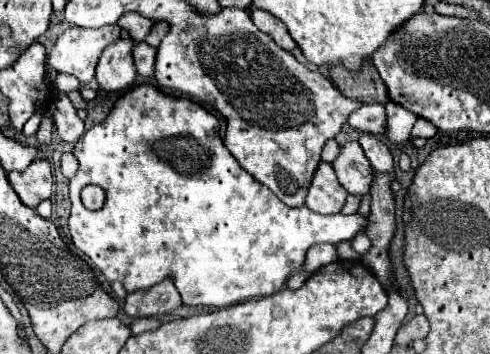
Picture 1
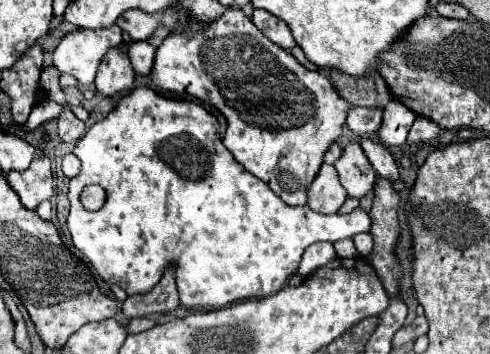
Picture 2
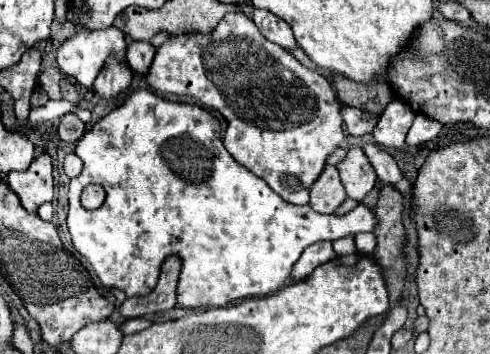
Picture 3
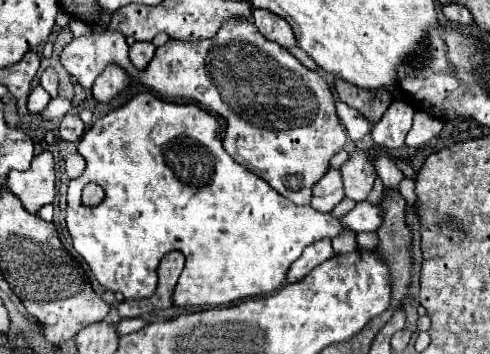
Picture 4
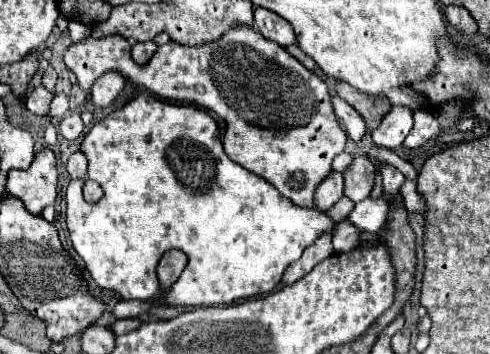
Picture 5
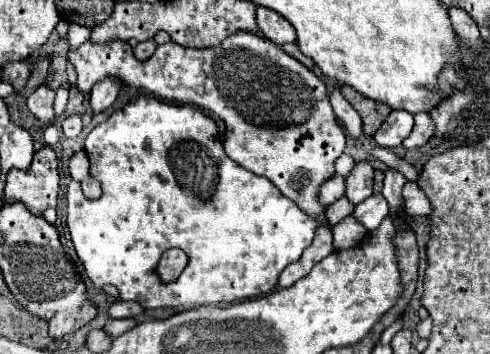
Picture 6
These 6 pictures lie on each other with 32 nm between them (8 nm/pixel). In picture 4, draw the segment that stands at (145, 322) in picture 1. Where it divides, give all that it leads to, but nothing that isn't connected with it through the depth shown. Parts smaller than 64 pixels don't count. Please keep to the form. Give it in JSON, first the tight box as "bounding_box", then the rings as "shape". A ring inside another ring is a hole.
{"bounding_box":[116,318,146,334],"shape":[[[128,318],[128,320],[120,320],[120,322],[116,324],[116,332],[120,332],[120,334],[130,334],[130,332],[140,330],[142,326],[146,326],[146,320],[142,320],[142,318]]]}

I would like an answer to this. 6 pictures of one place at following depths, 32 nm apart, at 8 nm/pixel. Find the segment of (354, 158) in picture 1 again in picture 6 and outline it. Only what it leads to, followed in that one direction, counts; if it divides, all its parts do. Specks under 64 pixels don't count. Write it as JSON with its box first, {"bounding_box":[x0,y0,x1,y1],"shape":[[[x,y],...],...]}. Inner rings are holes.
{"bounding_box":[346,162,372,204],"shape":[[[356,162],[354,170],[346,178],[346,198],[352,204],[364,202],[372,194],[372,166],[368,162]]]}

